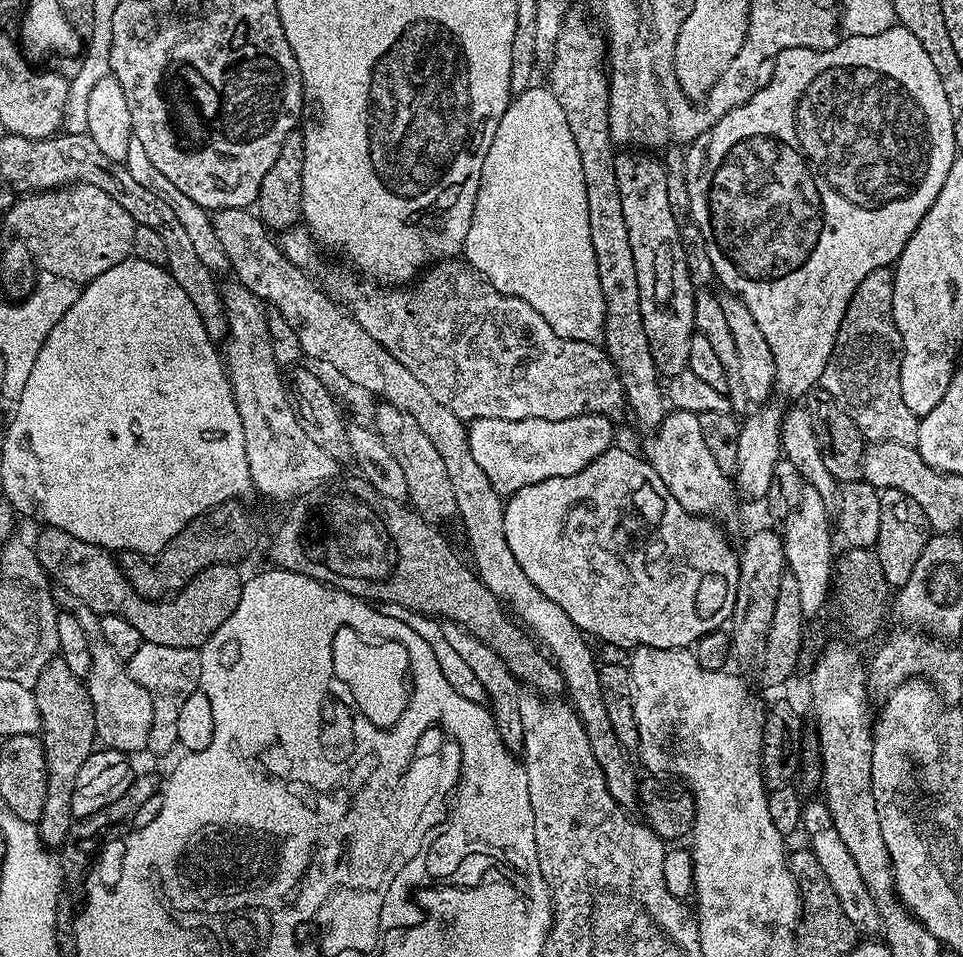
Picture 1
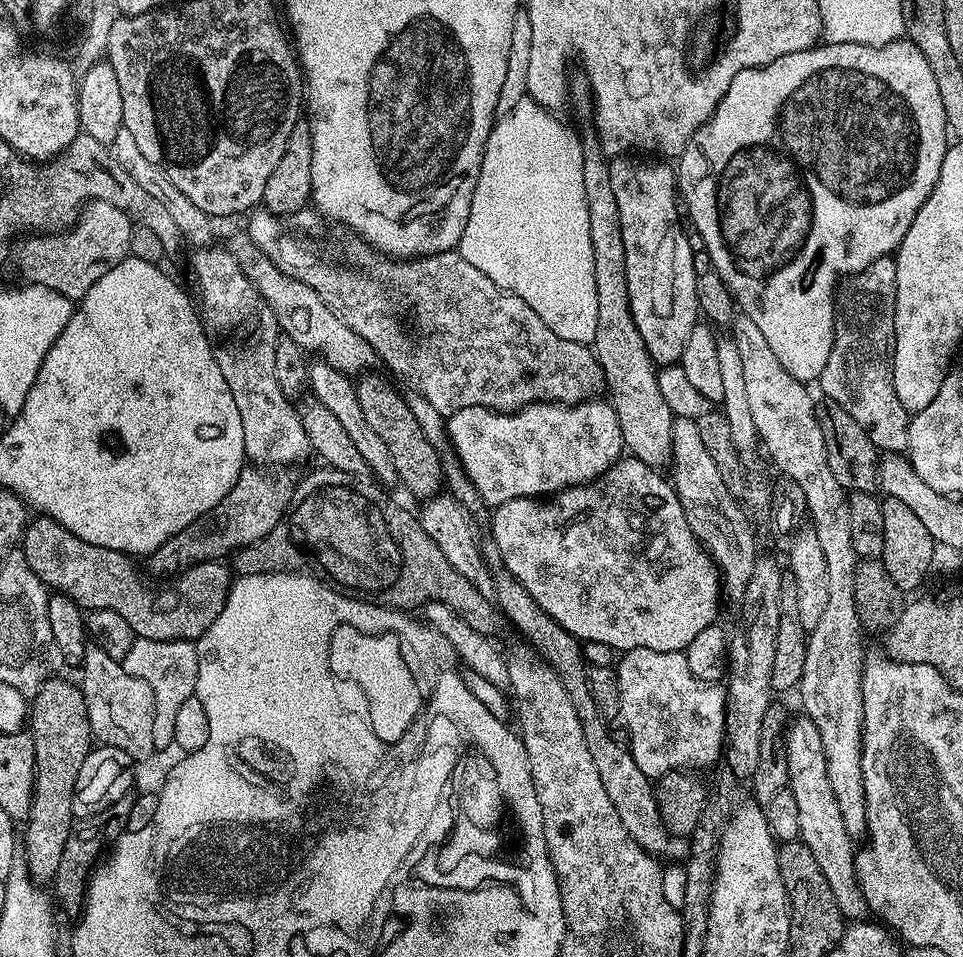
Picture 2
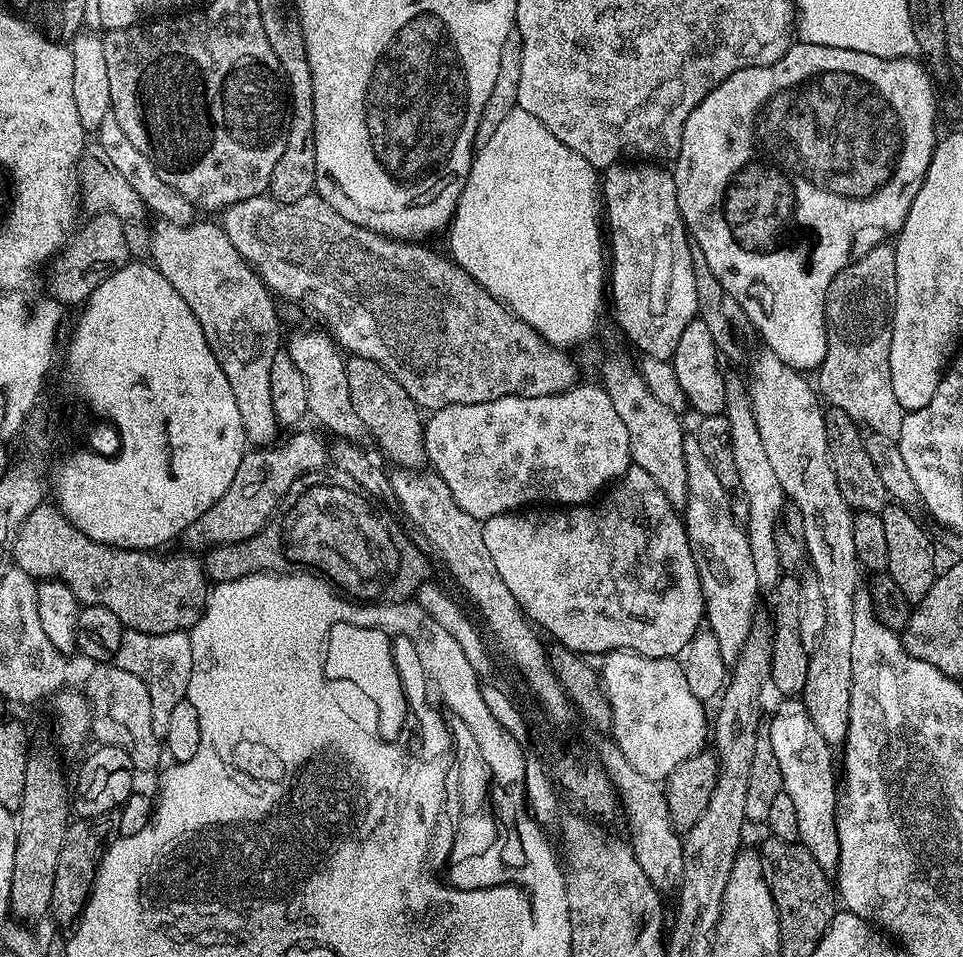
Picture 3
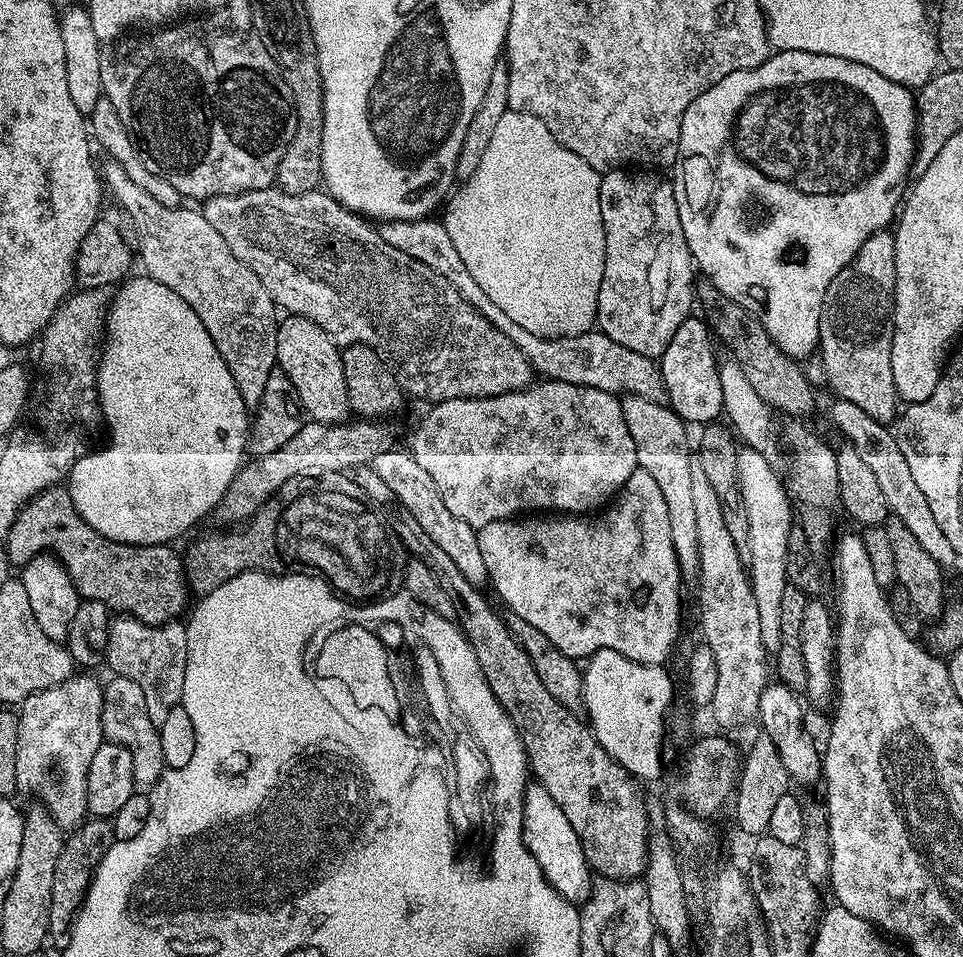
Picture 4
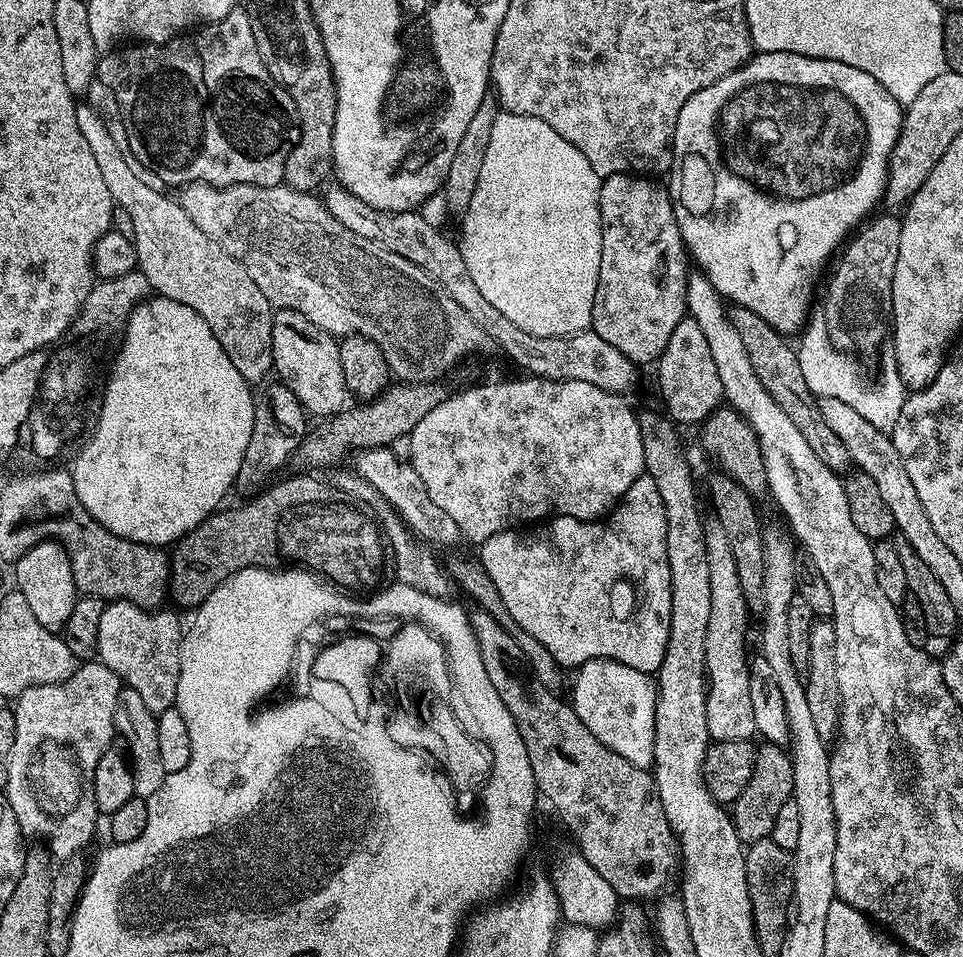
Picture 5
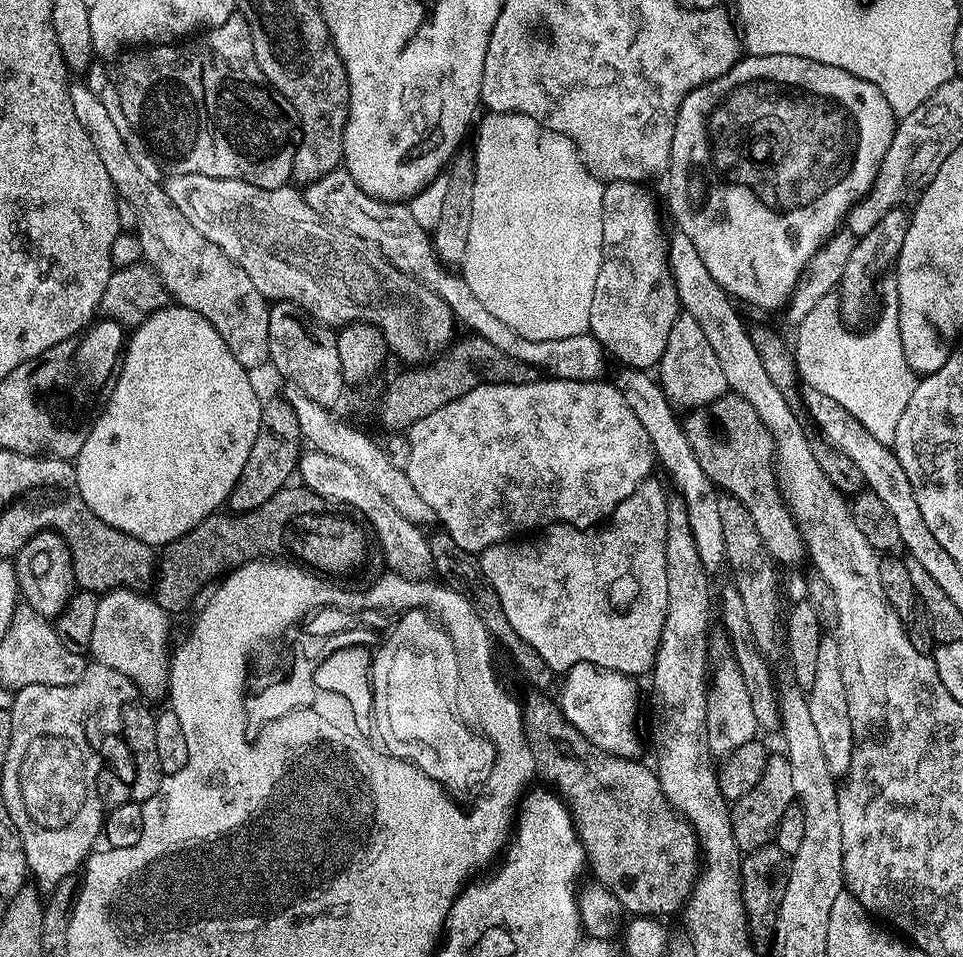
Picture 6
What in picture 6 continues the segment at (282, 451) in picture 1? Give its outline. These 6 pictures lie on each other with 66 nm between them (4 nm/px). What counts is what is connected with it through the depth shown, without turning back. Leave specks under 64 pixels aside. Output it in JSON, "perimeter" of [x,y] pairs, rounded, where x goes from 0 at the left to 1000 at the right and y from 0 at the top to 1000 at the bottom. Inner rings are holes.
{"perimeter":[[[72,87],[73,107],[77,107],[77,119],[85,127],[85,136],[93,140],[110,182],[120,195],[120,204],[126,209],[135,211],[142,224],[140,246],[145,249],[145,265],[148,275],[153,276],[178,309],[178,312],[190,322],[201,324],[214,332],[231,349],[231,357],[239,362],[239,370],[251,383],[265,387],[279,379],[278,354],[280,353],[280,332],[278,331],[279,315],[260,295],[260,286],[244,276],[222,253],[210,249],[197,232],[189,228],[189,219],[177,211],[169,195],[161,192],[147,177],[141,172],[133,150],[125,140],[121,122],[110,116],[110,111],[96,95],[90,87]]]}

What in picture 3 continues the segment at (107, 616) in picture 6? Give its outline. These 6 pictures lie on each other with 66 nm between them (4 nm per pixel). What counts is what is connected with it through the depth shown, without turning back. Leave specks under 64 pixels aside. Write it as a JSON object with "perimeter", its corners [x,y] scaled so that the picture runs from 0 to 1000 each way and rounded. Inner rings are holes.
{"perimeter":[[[130,659],[118,693],[127,700],[135,700],[135,704],[147,708],[152,722],[156,724],[156,750],[160,750],[160,767],[167,771],[173,770],[181,738],[193,730],[197,717],[199,680],[196,661],[147,662]]]}

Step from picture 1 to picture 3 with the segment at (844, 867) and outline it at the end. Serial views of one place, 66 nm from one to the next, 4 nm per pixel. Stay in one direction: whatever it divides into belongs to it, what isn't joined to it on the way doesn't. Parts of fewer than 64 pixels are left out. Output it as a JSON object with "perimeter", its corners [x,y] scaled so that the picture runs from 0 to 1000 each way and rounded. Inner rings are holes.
{"perimeter":[[[816,729],[809,732],[810,736],[804,748],[798,752],[800,763],[800,775],[803,776],[804,790],[808,794],[808,803],[812,808],[814,827],[823,836],[825,846],[828,847],[830,881],[833,881],[844,892],[850,905],[859,910],[867,910],[872,900],[873,884],[870,882],[868,842],[870,839],[870,813],[866,811],[866,798],[864,796],[864,780],[858,775],[840,744],[836,742],[836,736],[829,729]]]}

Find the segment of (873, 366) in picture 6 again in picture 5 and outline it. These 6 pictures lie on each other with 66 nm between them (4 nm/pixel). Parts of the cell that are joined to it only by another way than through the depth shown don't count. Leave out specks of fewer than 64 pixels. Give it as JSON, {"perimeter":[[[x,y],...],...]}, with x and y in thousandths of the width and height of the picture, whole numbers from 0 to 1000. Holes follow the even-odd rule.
{"perimeter":[[[847,332],[847,335],[845,334],[834,344],[833,350],[830,352],[830,354],[832,353],[831,359],[829,358],[827,364],[829,378],[832,379],[834,394],[837,395],[837,402],[848,416],[856,414],[870,416],[871,419],[879,420],[891,433],[899,437],[900,441],[921,452],[933,441],[933,433],[941,417],[941,406],[935,397],[935,392],[930,390],[929,383],[922,382],[915,401],[910,401],[907,405],[897,401],[888,382],[880,376],[882,373],[866,363],[864,355],[860,352],[855,333]]]}

